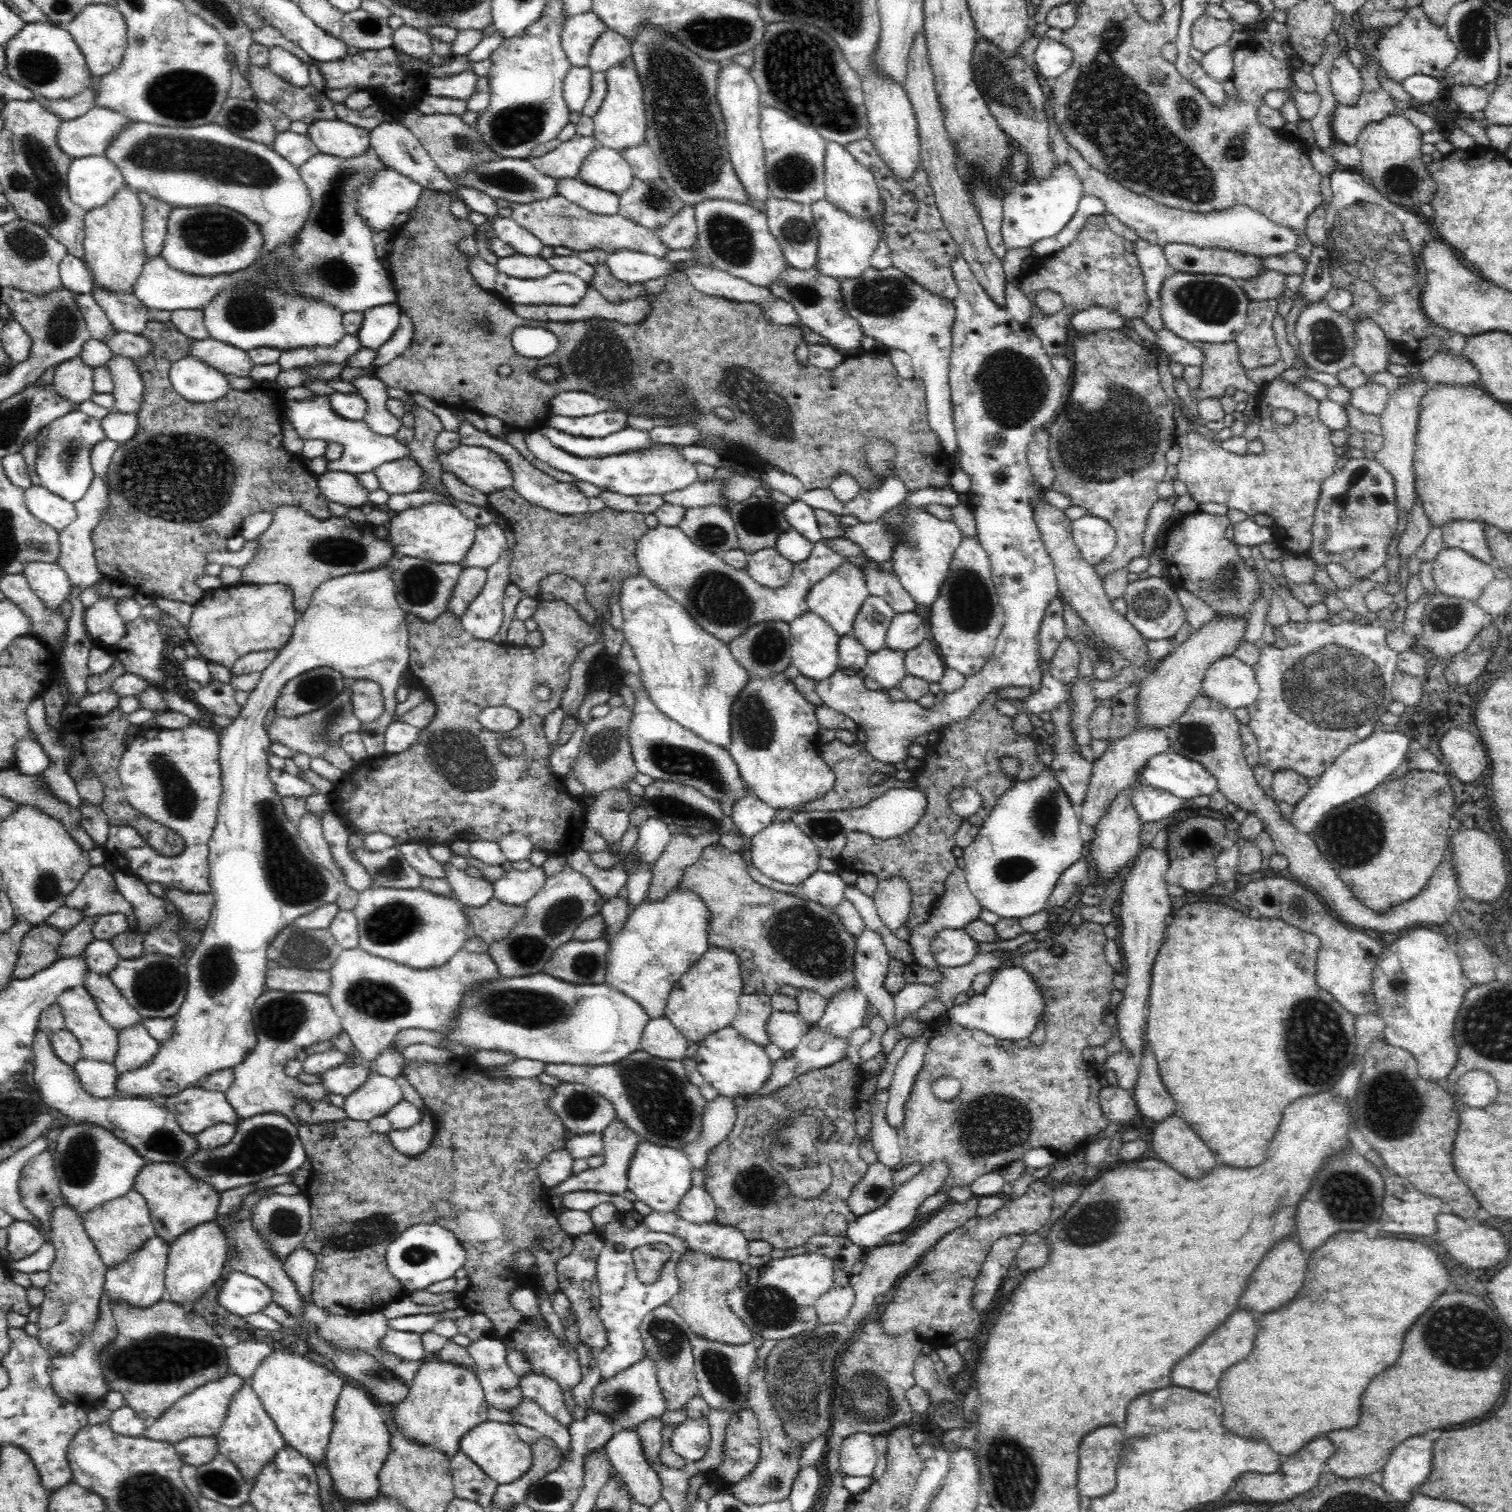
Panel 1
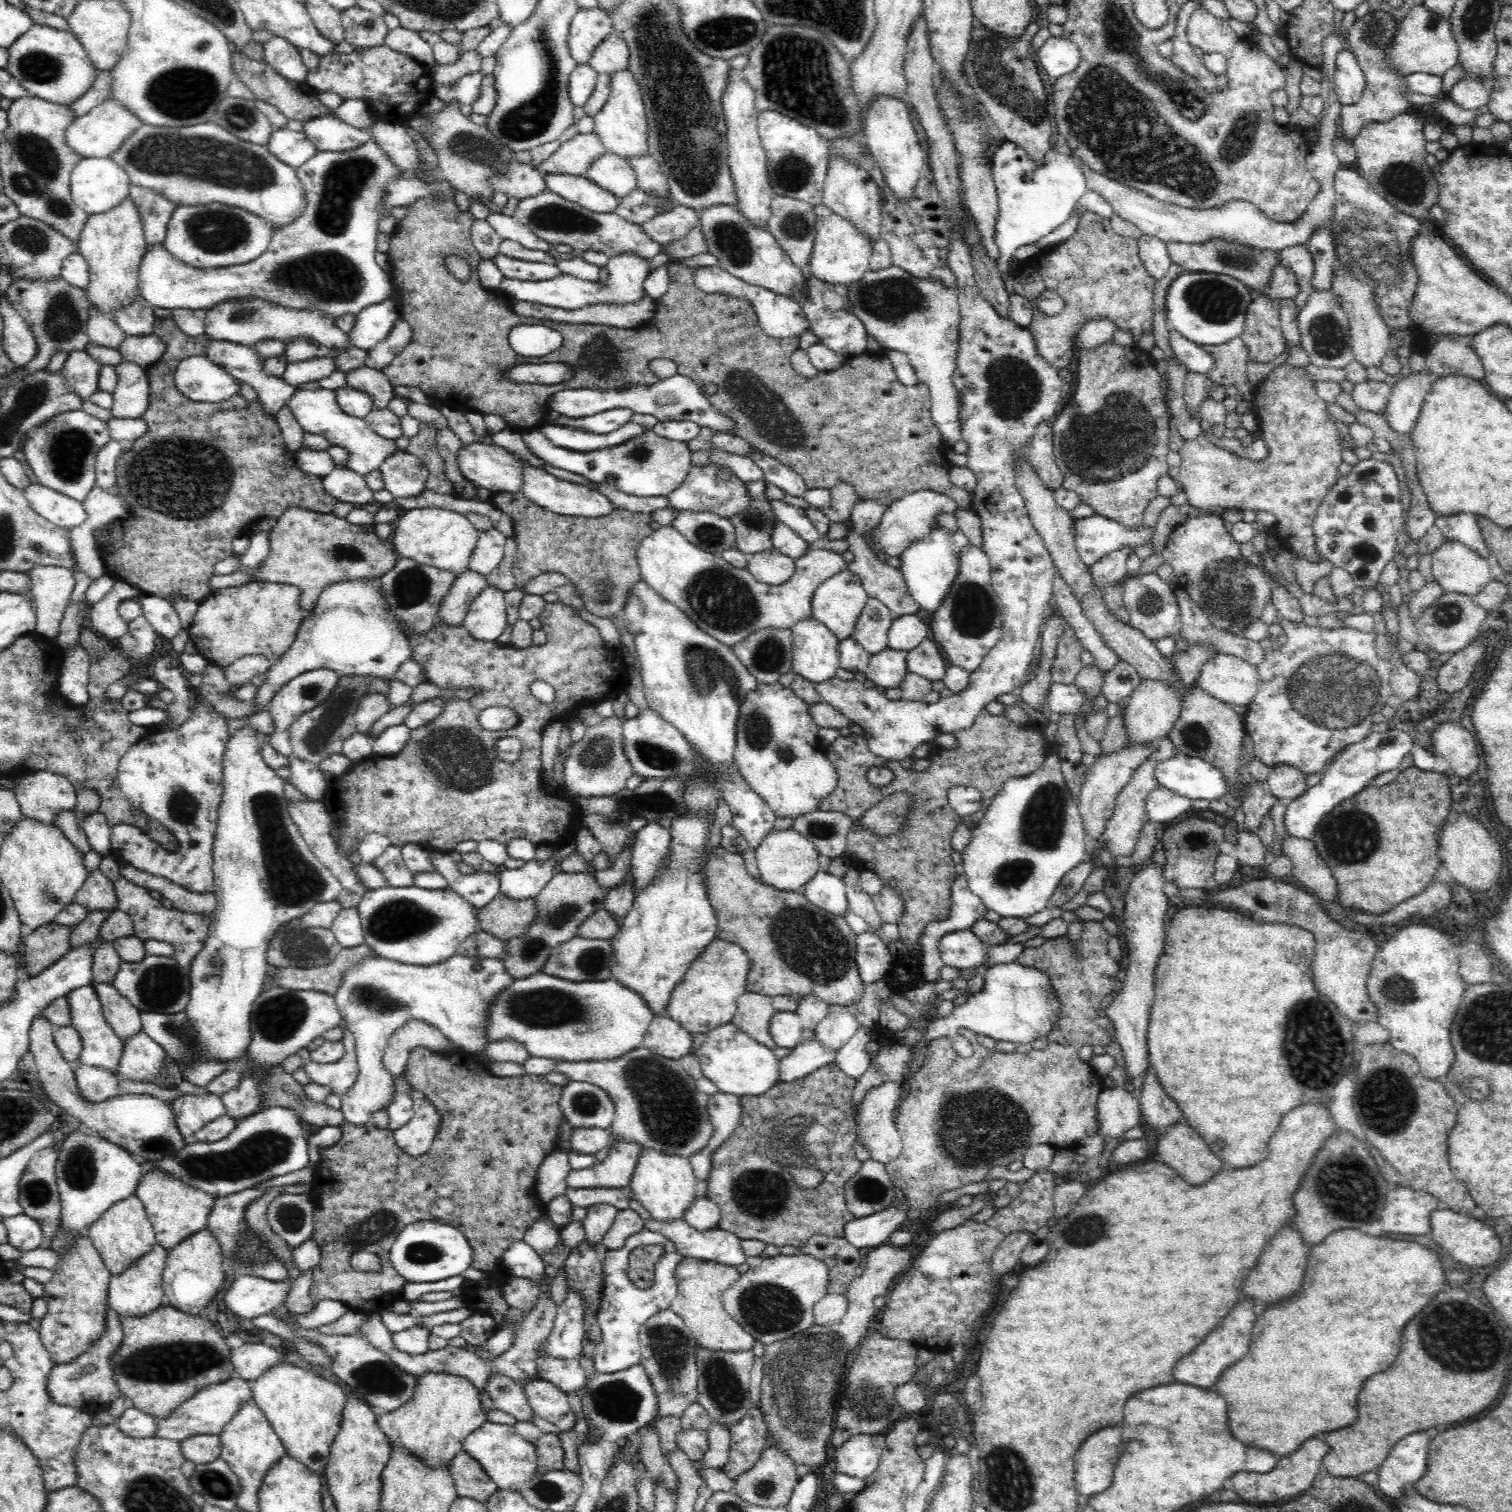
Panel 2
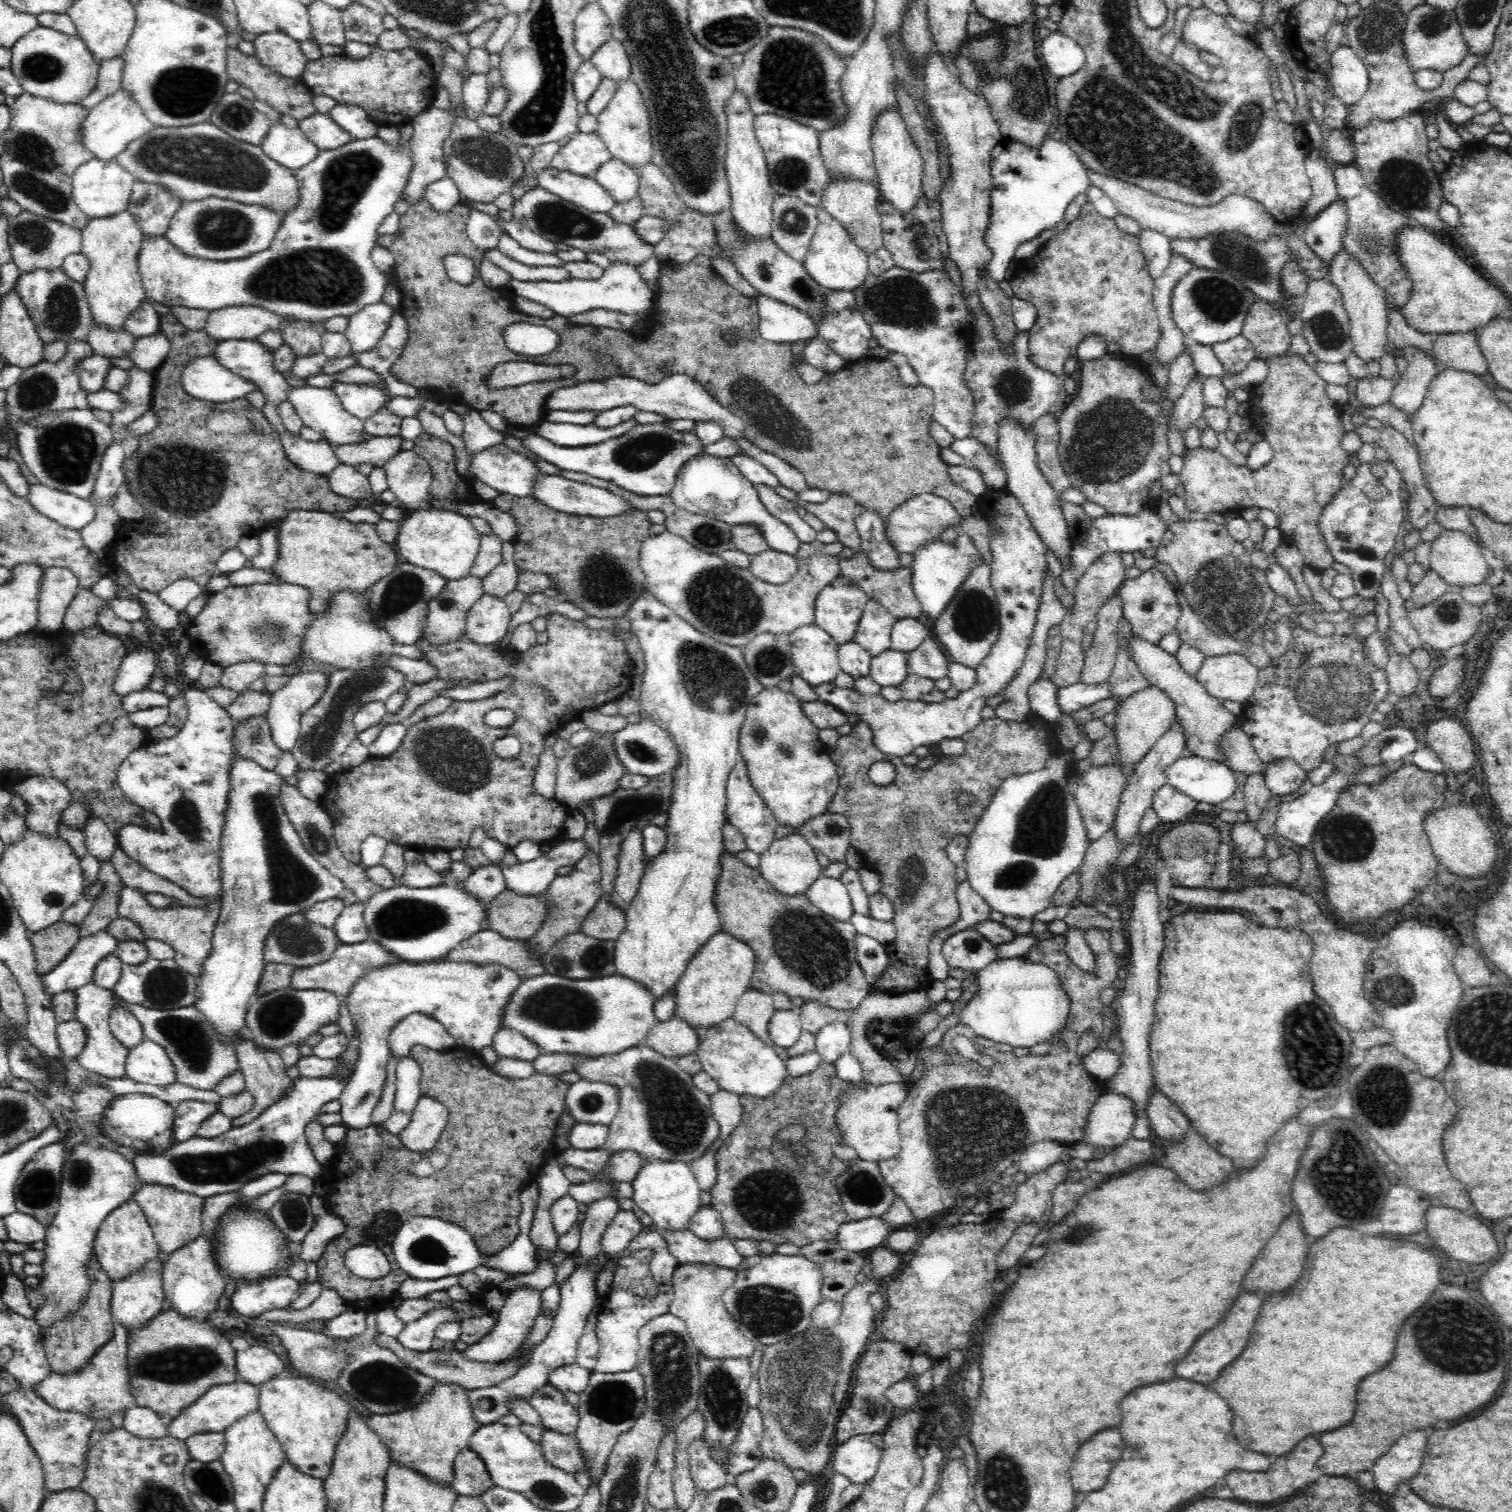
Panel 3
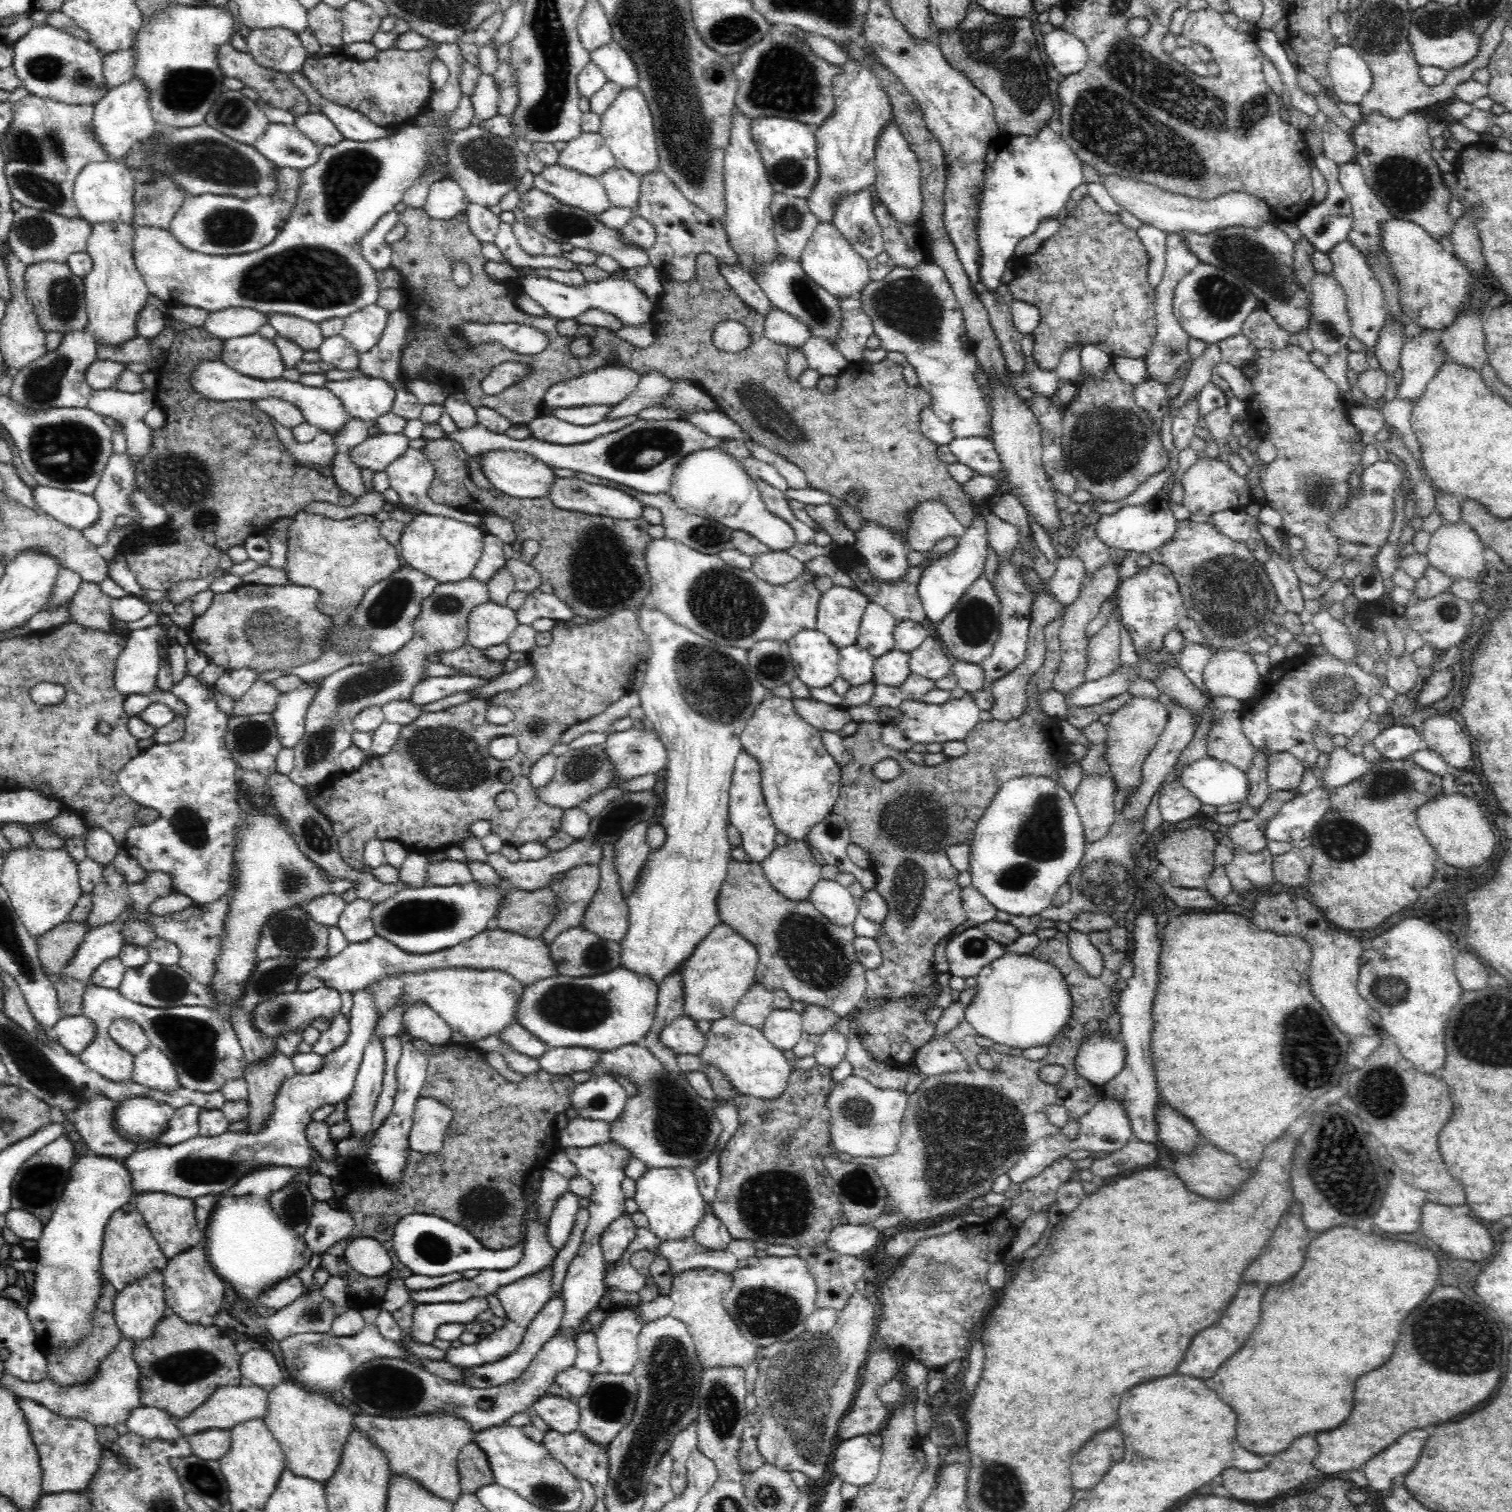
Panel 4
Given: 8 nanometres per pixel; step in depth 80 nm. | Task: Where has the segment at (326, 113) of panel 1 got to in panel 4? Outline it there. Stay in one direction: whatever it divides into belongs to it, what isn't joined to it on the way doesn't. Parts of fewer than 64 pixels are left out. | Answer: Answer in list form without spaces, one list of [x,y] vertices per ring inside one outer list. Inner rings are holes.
[[[230,41],[225,42],[217,49],[218,68],[222,71],[222,74],[228,78],[238,78],[242,80],[246,87],[254,88],[258,91],[260,99],[276,108],[283,108],[288,112],[291,112],[295,117],[300,114],[306,114],[308,108],[310,108],[309,101],[304,97],[304,94],[284,75],[276,70],[266,68],[259,65],[250,56],[250,53],[241,53],[234,49]]]

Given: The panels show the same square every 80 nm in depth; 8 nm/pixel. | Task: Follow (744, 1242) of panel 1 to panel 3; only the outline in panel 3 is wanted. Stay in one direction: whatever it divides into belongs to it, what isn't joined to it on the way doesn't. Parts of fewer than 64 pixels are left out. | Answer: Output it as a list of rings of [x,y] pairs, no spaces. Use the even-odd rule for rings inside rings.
[[[691,1229],[683,1231],[662,1231],[660,1232],[666,1241],[668,1253],[677,1259],[679,1266],[688,1266],[688,1264],[714,1264],[721,1268],[728,1268],[736,1271],[743,1257],[737,1254],[733,1241],[727,1236],[715,1241],[705,1241],[698,1238]]]

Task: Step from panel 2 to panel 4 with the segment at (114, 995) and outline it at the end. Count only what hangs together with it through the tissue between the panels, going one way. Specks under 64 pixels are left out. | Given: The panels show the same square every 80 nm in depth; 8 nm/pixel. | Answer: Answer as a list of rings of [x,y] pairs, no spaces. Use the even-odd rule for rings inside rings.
[[[114,1019],[107,1030],[110,1038],[132,1056],[142,1054],[142,1050],[150,1045],[142,1027],[130,1019]]]

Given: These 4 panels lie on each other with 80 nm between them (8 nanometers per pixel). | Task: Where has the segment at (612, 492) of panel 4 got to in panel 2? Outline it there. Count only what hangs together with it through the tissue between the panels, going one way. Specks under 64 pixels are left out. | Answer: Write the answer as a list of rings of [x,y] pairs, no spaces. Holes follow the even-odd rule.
[[[521,460],[521,464],[523,464],[521,492],[543,509],[564,516],[586,518],[609,515],[614,509],[618,509],[598,490],[574,482],[566,482],[545,470],[532,467],[524,460]]]

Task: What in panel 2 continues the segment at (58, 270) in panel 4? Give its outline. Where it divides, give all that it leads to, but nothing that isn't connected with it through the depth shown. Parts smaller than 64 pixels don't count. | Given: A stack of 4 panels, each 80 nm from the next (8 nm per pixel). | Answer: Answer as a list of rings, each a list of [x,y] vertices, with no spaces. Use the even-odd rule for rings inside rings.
[[[60,275],[48,279],[20,278],[7,292],[6,299],[10,300],[10,305],[28,323],[38,343],[36,358],[28,366],[22,367],[22,374],[15,382],[38,370],[46,369],[56,351],[85,351],[89,344],[87,328],[92,308],[86,290],[69,285]]]

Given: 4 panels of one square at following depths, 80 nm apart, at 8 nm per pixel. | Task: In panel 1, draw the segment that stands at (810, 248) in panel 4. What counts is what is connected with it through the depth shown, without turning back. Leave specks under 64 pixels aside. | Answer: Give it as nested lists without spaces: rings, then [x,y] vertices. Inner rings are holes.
[[[819,199],[811,205],[818,231],[817,265],[814,268],[821,275],[833,279],[858,278],[870,267],[870,259],[881,238],[879,223],[872,219],[856,218],[847,211],[838,210],[833,203]]]

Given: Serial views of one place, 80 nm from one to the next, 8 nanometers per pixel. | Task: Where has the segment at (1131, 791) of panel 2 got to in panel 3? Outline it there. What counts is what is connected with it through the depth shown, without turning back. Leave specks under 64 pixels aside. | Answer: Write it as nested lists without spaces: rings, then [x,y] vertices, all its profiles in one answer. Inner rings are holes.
[[[1174,718],[1170,730],[1163,734],[1156,744],[1146,753],[1146,756],[1135,766],[1133,775],[1128,779],[1128,786],[1126,790],[1121,793],[1121,800],[1119,808],[1116,812],[1116,819],[1114,820],[1112,828],[1115,830],[1115,837],[1124,846],[1134,842],[1138,834],[1138,824],[1142,820],[1146,810],[1150,809],[1153,805],[1154,796],[1164,784],[1167,784],[1167,779],[1164,771],[1175,760],[1186,756],[1185,750],[1185,732],[1181,727],[1180,721]]]

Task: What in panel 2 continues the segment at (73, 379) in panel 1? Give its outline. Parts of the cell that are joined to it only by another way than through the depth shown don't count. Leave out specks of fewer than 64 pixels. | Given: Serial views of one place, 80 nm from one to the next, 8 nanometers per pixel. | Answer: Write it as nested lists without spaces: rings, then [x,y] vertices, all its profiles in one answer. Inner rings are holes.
[[[74,351],[63,366],[67,385],[82,400],[88,401],[98,389],[102,363],[94,361],[86,351]]]

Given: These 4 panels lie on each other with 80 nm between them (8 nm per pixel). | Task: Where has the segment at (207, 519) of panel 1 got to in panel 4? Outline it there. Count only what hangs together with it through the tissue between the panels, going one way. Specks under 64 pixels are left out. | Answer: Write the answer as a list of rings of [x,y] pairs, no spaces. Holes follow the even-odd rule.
[[[168,318],[167,324],[178,334],[175,334],[175,340],[169,349],[170,356],[156,372],[158,384],[154,391],[158,407],[165,414],[165,423],[154,430],[152,450],[140,462],[134,464],[134,473],[137,490],[143,490],[149,500],[162,506],[171,519],[160,532],[160,538],[164,538],[164,542],[158,544],[154,542],[154,538],[142,538],[130,552],[126,552],[125,558],[138,585],[158,592],[184,587],[186,580],[207,578],[219,569],[218,550],[214,545],[206,543],[198,530],[198,518],[202,513],[211,513],[217,518],[217,529],[213,532],[215,546],[228,550],[231,546],[243,545],[248,537],[267,535],[278,518],[290,518],[310,502],[323,500],[329,504],[350,506],[357,500],[357,497],[338,488],[333,477],[324,477],[300,464],[280,442],[274,429],[273,418],[259,409],[254,401],[214,400],[196,392],[191,384],[198,364],[221,361],[225,342],[210,335],[203,327],[192,327],[172,318]],[[243,409],[246,409],[244,418],[233,418],[236,432],[226,432],[226,438],[216,436],[214,424],[208,422],[214,418],[222,420],[222,416],[226,416],[228,426],[228,418],[234,413],[240,414]],[[252,412],[256,412],[256,416]],[[249,416],[254,416],[256,420],[250,422]]]

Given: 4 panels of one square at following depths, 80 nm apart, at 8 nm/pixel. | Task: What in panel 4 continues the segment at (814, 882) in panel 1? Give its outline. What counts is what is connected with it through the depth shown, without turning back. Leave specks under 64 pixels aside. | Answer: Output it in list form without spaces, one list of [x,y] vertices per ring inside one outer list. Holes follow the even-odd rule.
[[[820,879],[811,890],[808,900],[837,927],[853,926],[859,915],[851,892],[835,880]]]

